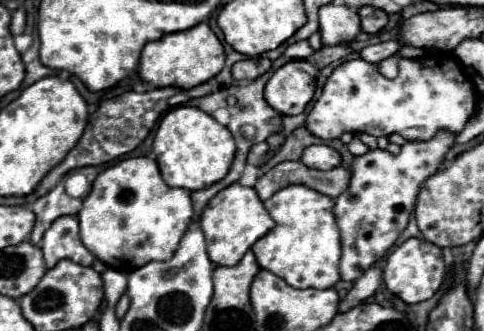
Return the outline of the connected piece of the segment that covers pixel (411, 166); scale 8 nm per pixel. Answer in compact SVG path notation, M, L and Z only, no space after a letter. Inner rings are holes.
M440 131L440 135L430 141L408 141L402 145L398 155L372 149L366 155L350 161L348 189L334 199L332 209L342 237L340 277L344 281L356 281L396 243L410 221L422 181L438 171L444 155L452 149L454 139L456 135L452 135L452 131Z

